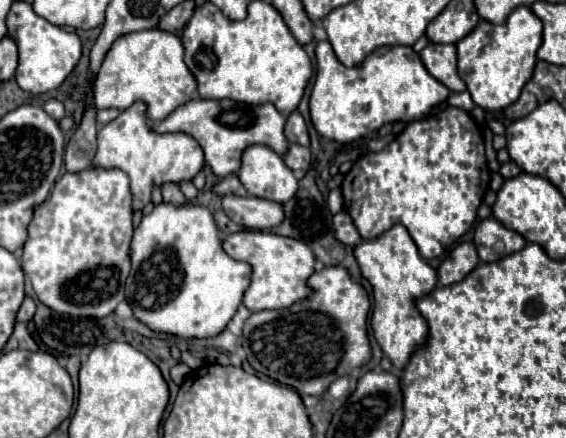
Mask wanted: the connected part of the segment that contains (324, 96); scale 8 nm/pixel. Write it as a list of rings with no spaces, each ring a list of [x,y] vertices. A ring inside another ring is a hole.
[[[328,40],[316,44],[316,82],[310,94],[310,118],[320,136],[338,144],[366,138],[386,122],[424,118],[448,94],[450,90],[428,74],[420,56],[410,46],[376,48],[362,64],[348,68],[338,62]]]

